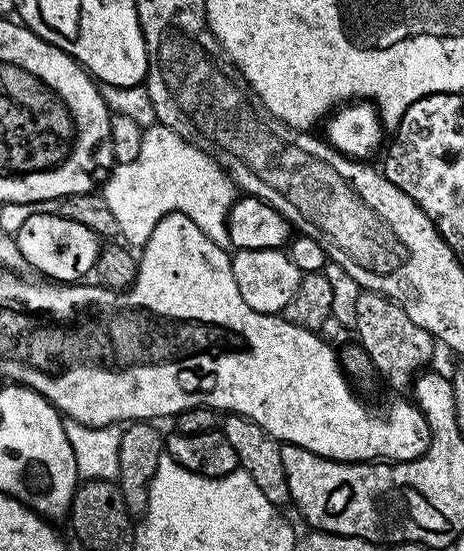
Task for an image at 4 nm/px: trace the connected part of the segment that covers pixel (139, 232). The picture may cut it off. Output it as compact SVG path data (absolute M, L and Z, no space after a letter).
M155 124L147 128L142 134L140 155L127 165L115 164L100 192L108 203L108 211L116 215L121 240L127 246L145 245L156 223L169 213L188 215L212 243L223 247L230 245L226 219L236 200L234 180L209 153L176 135L167 125Z

